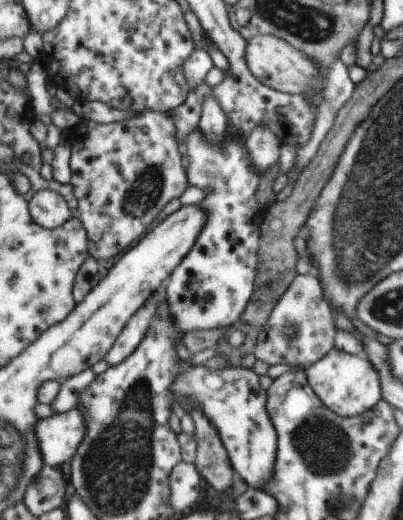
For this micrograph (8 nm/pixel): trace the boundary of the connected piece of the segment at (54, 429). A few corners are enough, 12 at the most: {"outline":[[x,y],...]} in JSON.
{"outline":[[80,409],[37,424],[44,466],[72,459],[86,433]]}

